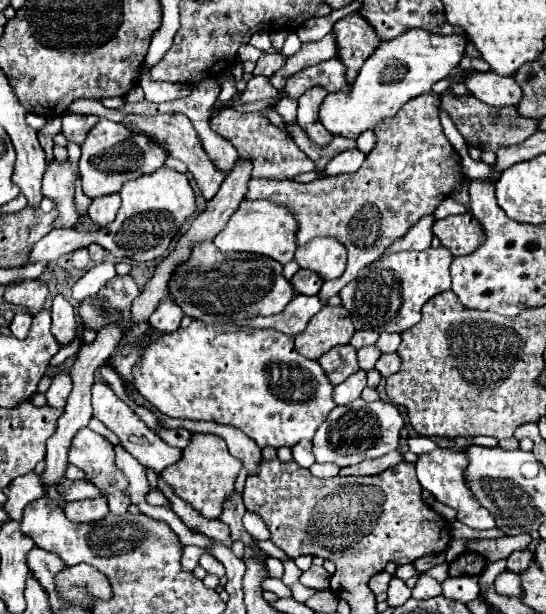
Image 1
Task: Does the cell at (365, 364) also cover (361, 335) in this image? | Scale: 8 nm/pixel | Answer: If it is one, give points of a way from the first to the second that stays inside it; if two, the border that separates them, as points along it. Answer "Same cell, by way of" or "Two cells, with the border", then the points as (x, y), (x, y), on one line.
Two cells, with the border (357, 351), (360, 350), (360, 348), (366, 346), (376, 345)

